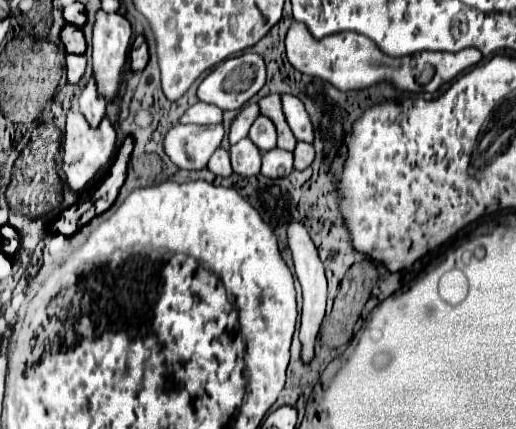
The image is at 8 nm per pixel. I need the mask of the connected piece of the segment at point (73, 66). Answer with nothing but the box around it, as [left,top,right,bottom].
[66,55,86,85]

